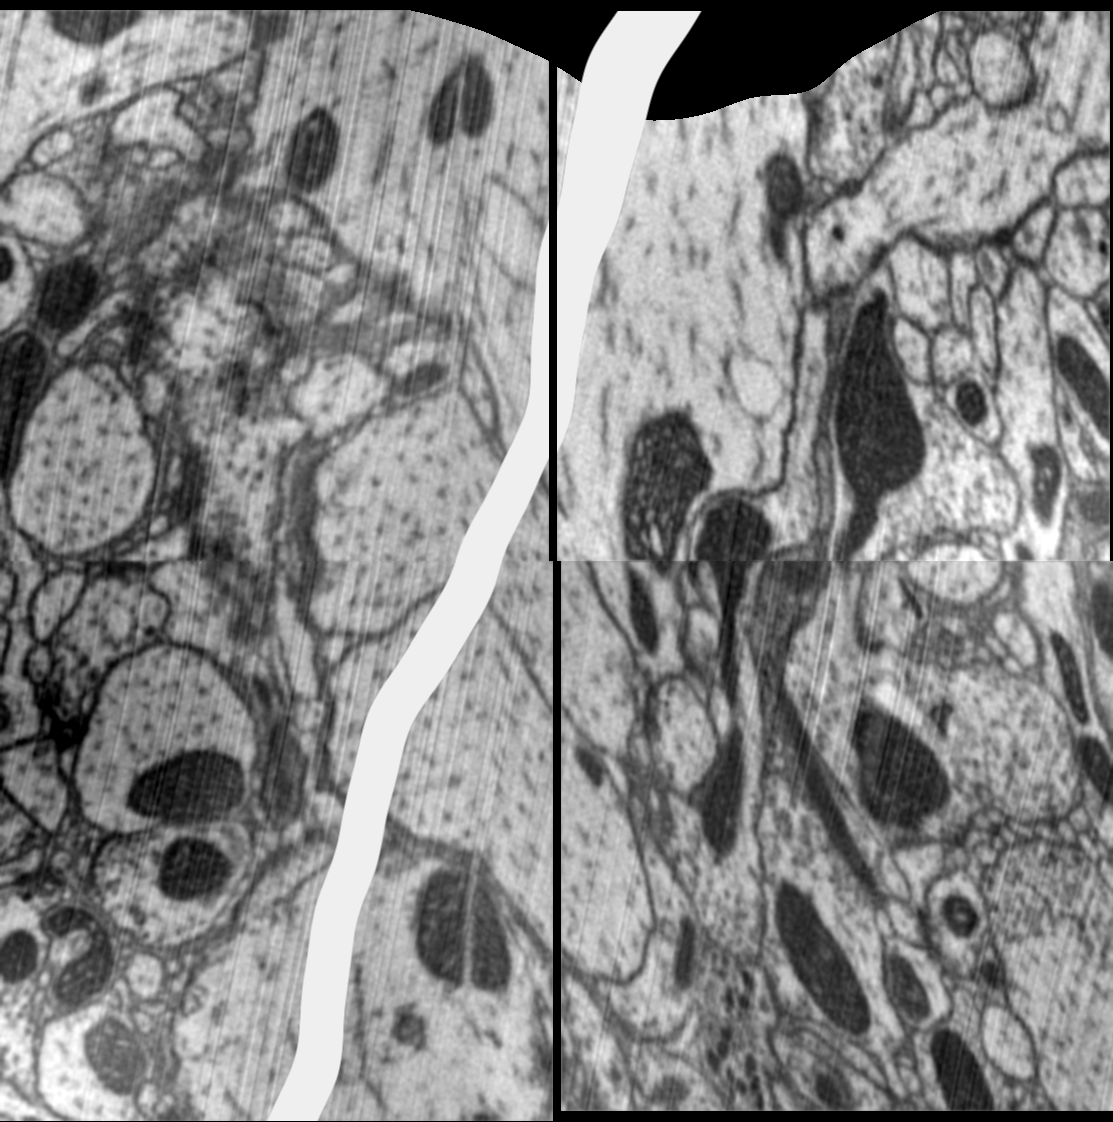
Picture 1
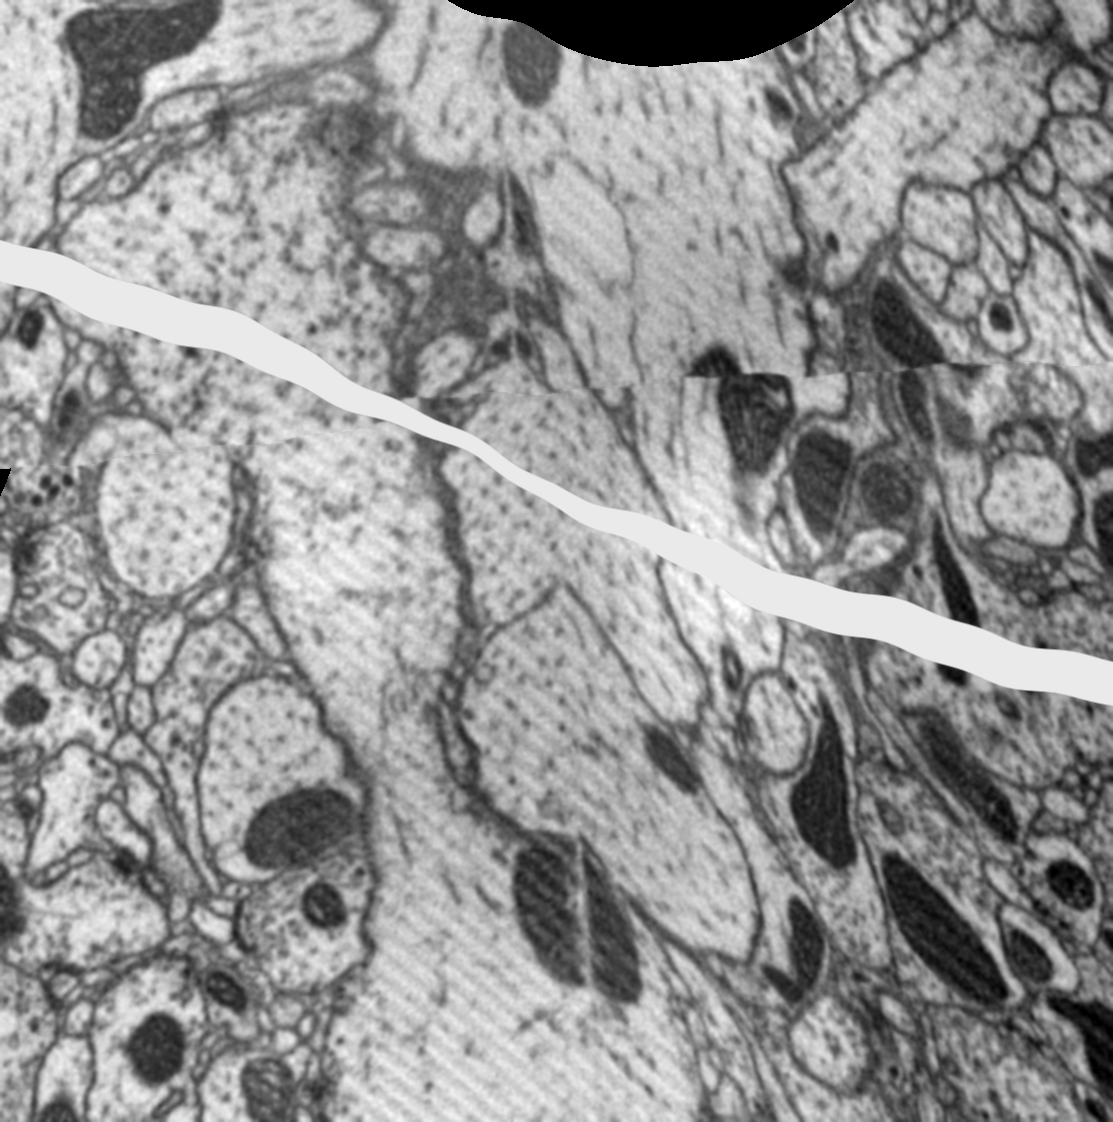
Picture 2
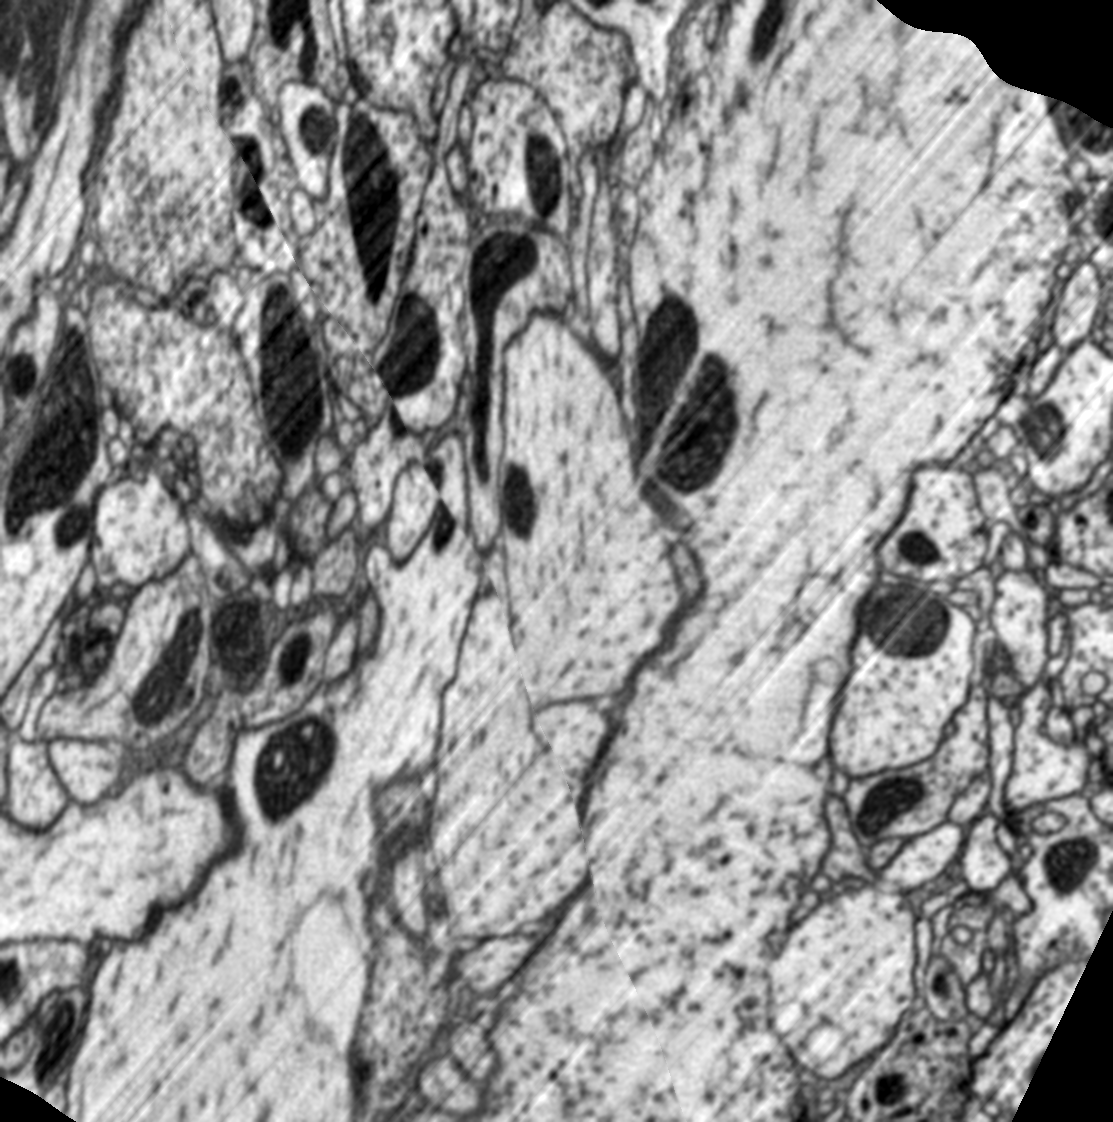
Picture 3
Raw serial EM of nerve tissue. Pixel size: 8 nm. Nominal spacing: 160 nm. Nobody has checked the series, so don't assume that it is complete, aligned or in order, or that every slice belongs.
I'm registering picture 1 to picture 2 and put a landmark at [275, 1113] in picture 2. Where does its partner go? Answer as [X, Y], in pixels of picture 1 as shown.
[98, 1054]

